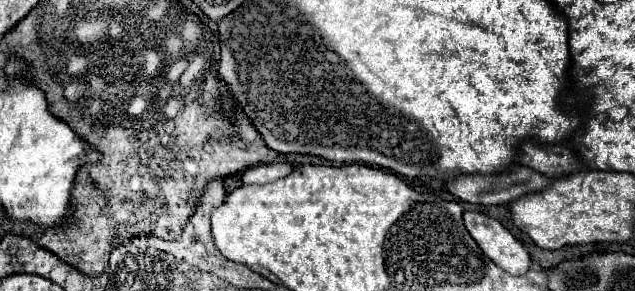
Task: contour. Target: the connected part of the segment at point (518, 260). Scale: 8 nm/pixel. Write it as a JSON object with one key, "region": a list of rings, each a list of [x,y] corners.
{"region":[[[475,211],[463,213],[463,219],[471,237],[495,265],[511,275],[527,273],[527,269],[531,267],[527,249],[509,231],[505,231],[505,227],[497,219]]]}

